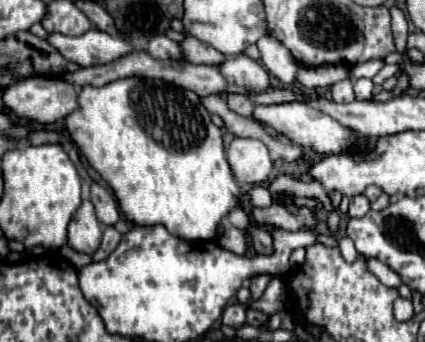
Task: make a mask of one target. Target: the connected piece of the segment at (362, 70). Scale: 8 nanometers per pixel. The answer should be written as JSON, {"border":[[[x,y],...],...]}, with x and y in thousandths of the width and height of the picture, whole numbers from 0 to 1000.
{"border":[[[878,173],[878,178],[864,178],[864,184],[845,184],[845,190],[831,190],[831,225],[845,231],[845,225],[882,225],[882,213],[906,190],[901,173]]]}

